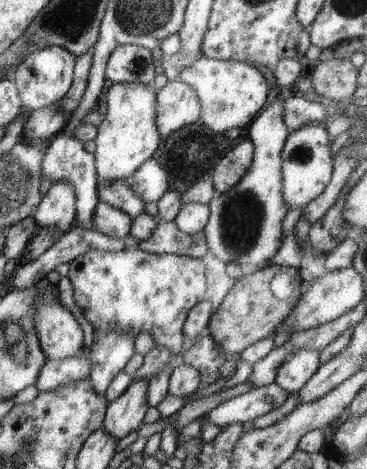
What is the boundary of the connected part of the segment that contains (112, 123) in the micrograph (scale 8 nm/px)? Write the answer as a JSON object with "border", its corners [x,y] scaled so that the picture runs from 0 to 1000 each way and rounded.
{"border":[[[305,177],[286,205],[289,239],[262,269],[256,352],[262,384],[316,386],[349,377],[392,341],[414,335],[436,303],[422,269],[425,198],[384,177]]]}

